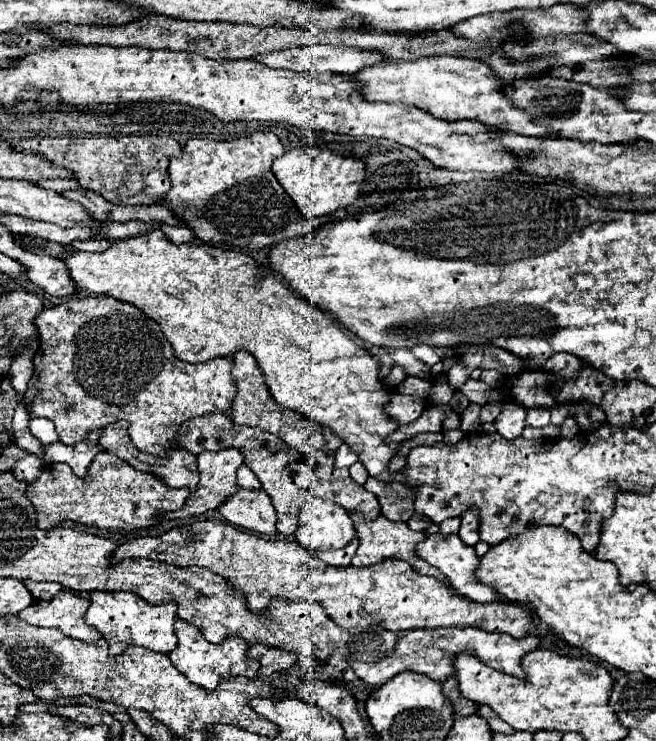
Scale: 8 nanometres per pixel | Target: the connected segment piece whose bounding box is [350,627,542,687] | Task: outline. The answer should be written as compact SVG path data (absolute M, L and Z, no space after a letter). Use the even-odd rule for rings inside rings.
M438 627L438 629L416 629L416 631L408 631L404 637L398 639L396 651L386 657L380 663L358 663L358 661L350 661L350 667L354 669L354 673L368 685L380 687L384 685L384 681L388 681L390 677L394 677L400 671L414 671L414 673L422 673L432 677L434 681L446 681L448 677L454 675L452 669L452 661L458 653L470 653L474 657L478 657L482 663L486 663L488 667L508 673L512 677L524 679L524 669L522 669L522 657L534 649L538 649L542 645L540 637L536 635L526 635L522 639L514 639L506 633L488 633L484 629L476 629L476 627Z

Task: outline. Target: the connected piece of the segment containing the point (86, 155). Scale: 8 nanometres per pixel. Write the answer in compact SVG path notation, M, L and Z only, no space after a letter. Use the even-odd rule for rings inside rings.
M126 135L126 137L30 137L14 147L16 151L38 151L48 161L70 169L74 179L90 191L100 193L114 205L152 205L168 191L168 159L180 155L180 145L172 137L158 135Z

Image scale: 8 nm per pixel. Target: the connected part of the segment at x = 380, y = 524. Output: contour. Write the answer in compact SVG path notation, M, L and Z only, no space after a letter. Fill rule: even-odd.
M352 511L350 517L354 523L359 541L358 549L356 549L354 559L352 559L352 565L354 565L354 567L360 567L360 565L376 565L376 563L380 563L382 559L400 557L400 559L408 561L418 573L432 575L432 577L436 577L438 581L442 581L444 585L450 587L448 579L446 579L438 569L434 569L430 563L426 563L424 559L420 559L420 557L416 555L416 545L428 537L426 531L412 531L412 529L408 529L406 523L392 523L392 521L388 521L388 519L382 517L382 515L378 515L376 519L364 519L362 515L358 515L356 511Z

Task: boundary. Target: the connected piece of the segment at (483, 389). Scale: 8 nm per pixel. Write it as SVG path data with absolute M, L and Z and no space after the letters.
M470 379L470 381L464 383L464 387L462 387L460 391L462 391L462 393L464 393L472 403L484 405L484 403L488 401L488 395L490 395L492 387L486 385L484 381L474 381L474 379Z

